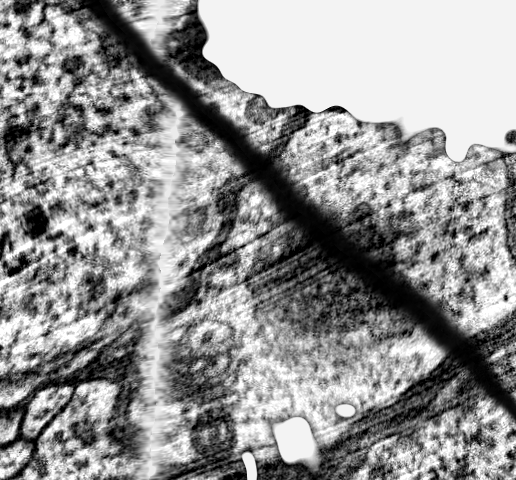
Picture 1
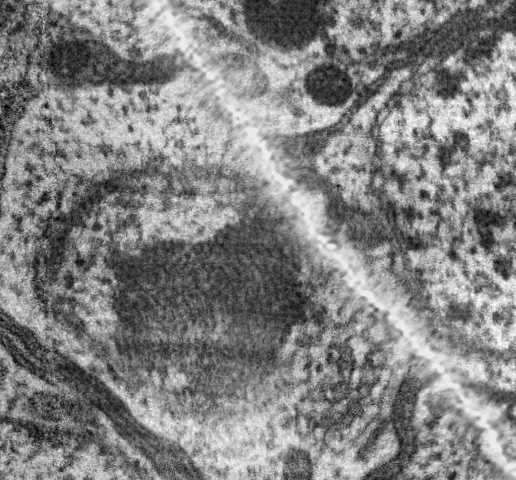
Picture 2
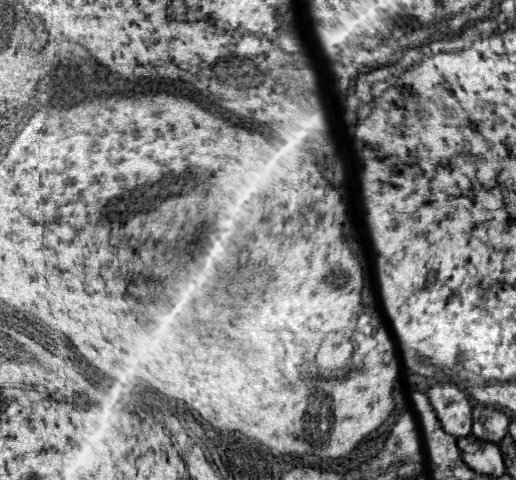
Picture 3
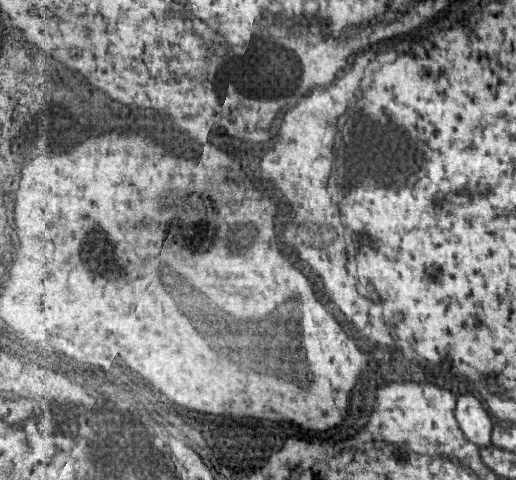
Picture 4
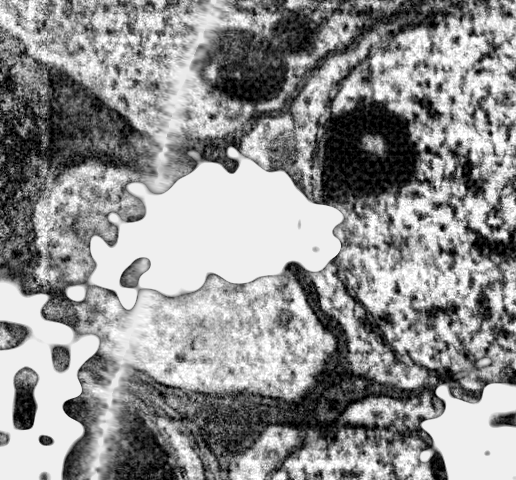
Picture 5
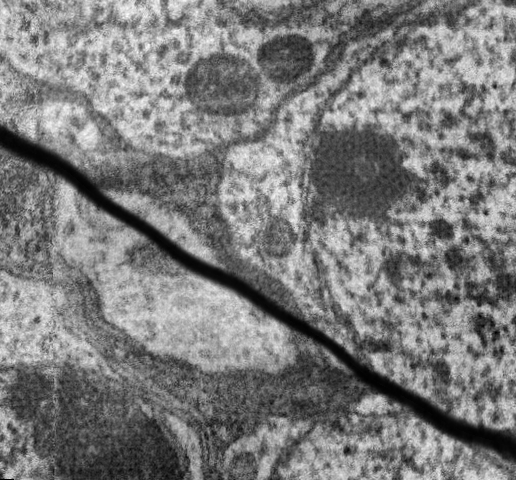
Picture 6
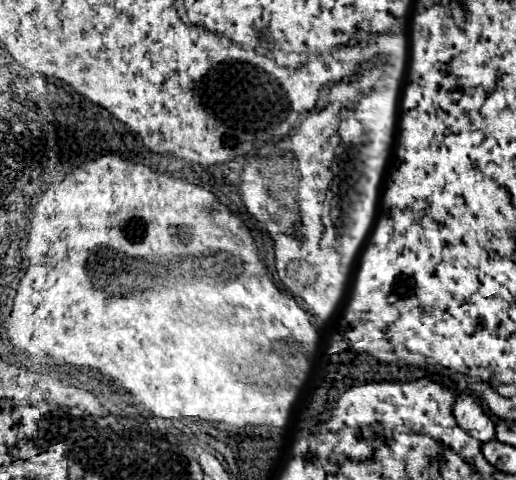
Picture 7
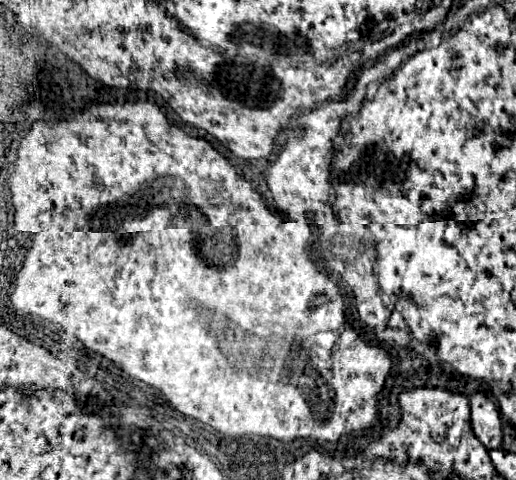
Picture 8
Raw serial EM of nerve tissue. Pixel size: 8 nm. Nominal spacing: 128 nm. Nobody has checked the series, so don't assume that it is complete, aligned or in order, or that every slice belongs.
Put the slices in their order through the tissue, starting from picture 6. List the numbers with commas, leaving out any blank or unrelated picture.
6, 5, 7, 4, 8, 3, 1, 2

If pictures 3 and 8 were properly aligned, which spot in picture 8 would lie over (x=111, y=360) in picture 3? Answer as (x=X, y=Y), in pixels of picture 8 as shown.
(x=123, y=363)

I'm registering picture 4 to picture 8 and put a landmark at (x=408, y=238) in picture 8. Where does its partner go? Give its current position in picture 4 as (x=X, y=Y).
(x=393, y=223)

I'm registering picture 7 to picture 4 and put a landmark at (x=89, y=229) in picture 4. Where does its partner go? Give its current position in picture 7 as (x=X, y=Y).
(x=92, y=235)

